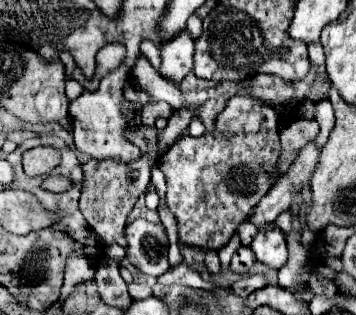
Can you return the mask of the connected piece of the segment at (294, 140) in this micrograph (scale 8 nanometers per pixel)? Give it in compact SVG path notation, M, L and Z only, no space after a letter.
M294 120L280 132L280 140L284 148L284 154L280 156L280 174L284 174L284 168L288 168L288 164L292 162L292 156L296 156L296 150L300 150L300 144L304 144L304 140L316 138L318 130L320 126L316 120L310 120L310 122Z

